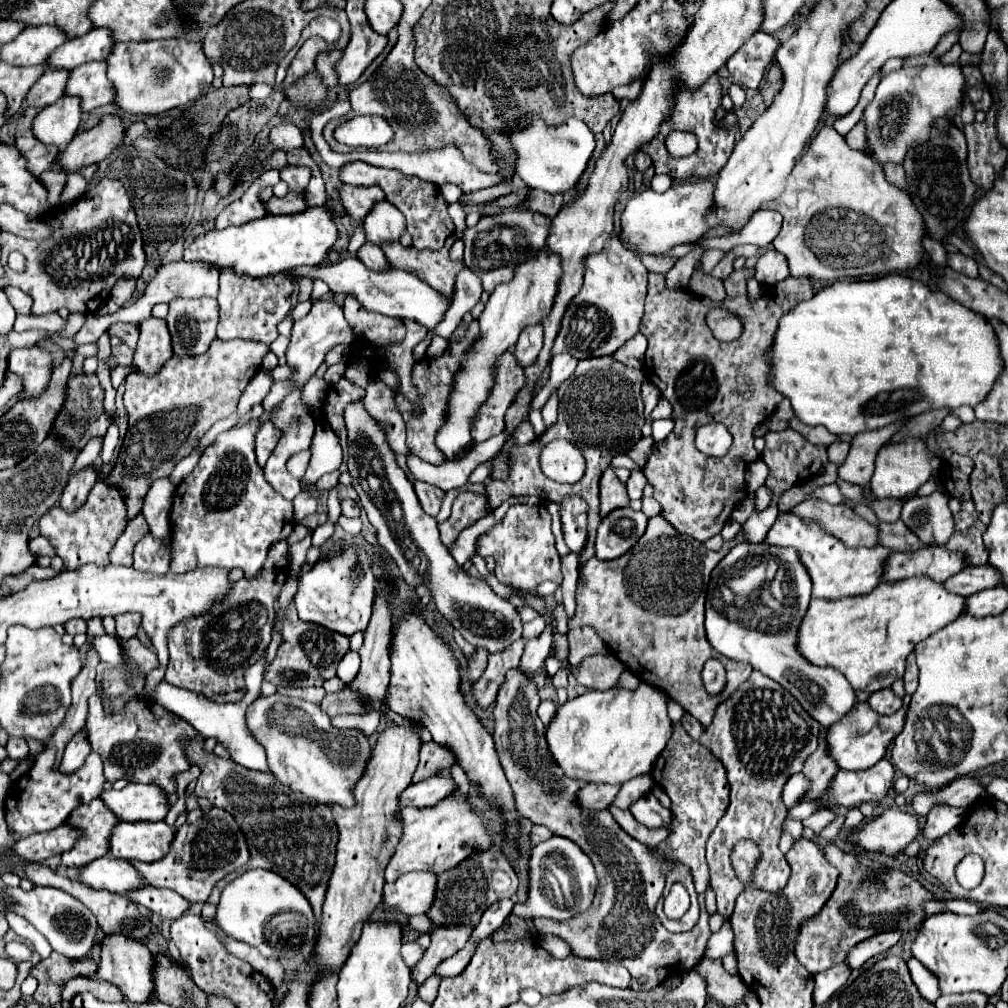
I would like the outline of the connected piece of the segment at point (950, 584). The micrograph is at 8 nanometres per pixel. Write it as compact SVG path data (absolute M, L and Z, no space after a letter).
M978 565L978 567L966 567L958 575L950 577L946 583L946 589L958 595L974 595L978 591L998 587L1000 585L1000 575L996 575L996 567L988 565Z

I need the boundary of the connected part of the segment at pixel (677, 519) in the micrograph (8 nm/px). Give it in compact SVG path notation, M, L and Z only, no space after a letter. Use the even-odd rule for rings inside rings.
M744 267L740 271L734 271L728 279L726 279L726 299L724 303L714 303L708 297L698 297L694 293L690 293L688 289L678 289L678 291L670 291L664 285L664 275L660 273L650 273L648 279L648 295L646 295L646 311L640 323L640 333L648 339L648 351L646 351L646 361L644 361L644 371L646 377L660 389L660 393L672 403L674 413L674 429L672 433L660 441L654 443L654 449L648 459L648 463L644 465L642 473L646 475L648 483L654 487L654 499L662 505L662 515L668 519L668 523L680 531L686 533L690 537L694 537L696 541L704 543L706 539L718 535L722 531L723 519L722 512L730 512L744 497L746 497L746 465L750 459L758 459L758 451L754 449L754 429L778 407L778 403L784 399L784 395L780 395L768 381L772 365L770 359L766 355L766 351L774 345L774 337L778 331L778 321L780 317L784 317L792 307L796 307L800 301L808 301L812 299L812 285L808 277L786 277L784 281L772 285L772 287L764 287L762 295L768 297L760 297L756 303L748 301L746 295L746 281L752 277L752 269ZM708 305L712 307L724 307L726 311L730 311L732 315L736 315L742 321L742 335L732 341L732 343L722 343L718 341L712 331L706 325L706 313L708 313ZM710 421L720 421L728 427L728 431L734 437L734 443L730 447L730 451L724 457L708 457L704 453L700 453L694 447L694 435L696 429L710 423Z

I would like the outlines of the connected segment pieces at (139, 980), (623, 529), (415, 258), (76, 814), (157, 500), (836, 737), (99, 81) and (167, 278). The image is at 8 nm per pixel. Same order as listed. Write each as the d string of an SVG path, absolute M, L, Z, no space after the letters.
M106 935L100 943L100 965L98 965L98 977L114 983L124 997L130 1003L144 1003L148 1001L150 993L154 989L153 972L154 959L150 949L146 947L144 941L128 939L126 935Z
M630 507L616 509L604 517L598 525L596 535L596 557L598 559L616 559L622 557L646 531L648 517Z
M454 237L446 239L446 245L438 251L416 251L414 247L402 247L400 243L384 245L386 259L392 263L392 267L410 271L418 275L422 281L426 281L430 287L438 289L440 293L452 297L454 293L454 275L464 267L464 263L452 263L448 259L448 249L452 247Z
M98 797L72 811L68 823L82 829L84 837L62 855L62 863L66 867L80 869L84 863L108 855L108 835L112 835L112 827L116 827L120 819L116 819L116 815L112 815L112 811L108 811L104 801Z
M168 477L156 479L156 483L152 483L152 487L148 489L148 493L144 497L142 513L146 517L146 523L150 525L150 533L158 539L168 535L168 531L170 531L168 511L172 509L174 489L176 489L176 485Z
M856 703L856 711L852 711L848 719L840 719L840 723L834 723L826 735L830 755L834 757L838 767L848 769L848 771L860 771L860 769L868 769L876 765L886 755L886 749L896 739L896 735L900 735L904 727L906 711L908 707L902 705L900 711L886 717L886 715L878 715L876 711L872 711L868 703Z
M104 61L100 63L86 63L84 67L76 67L70 73L66 95L76 95L82 99L82 111L92 111L96 107L114 103L114 91L112 83L108 83L106 77L108 65Z
M176 261L176 263L166 263L158 269L158 275L148 283L146 291L128 307L122 307L118 313L112 315L114 323L118 321L128 321L128 323L142 323L152 315L152 307L156 303L170 303L176 297L216 297L218 295L218 275L216 267L208 267L208 263L188 263L188 261Z

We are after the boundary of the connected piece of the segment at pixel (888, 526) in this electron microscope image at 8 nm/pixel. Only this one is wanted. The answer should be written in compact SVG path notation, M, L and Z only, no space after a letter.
M898 519L894 523L884 523L880 521L878 525L878 541L880 545L892 549L892 551L916 551L920 547L924 547L924 543L920 543L920 539Z

